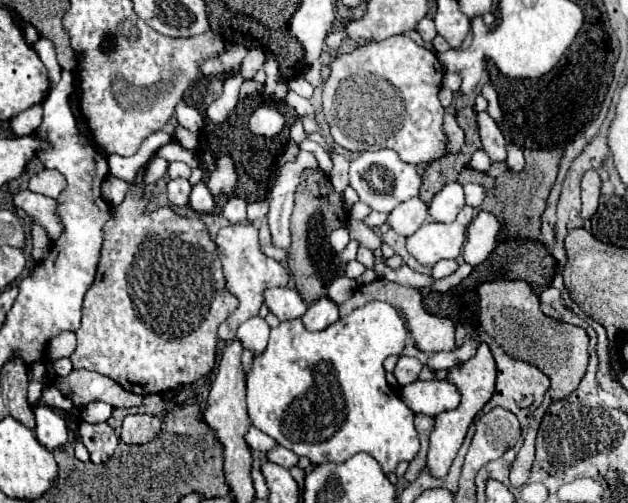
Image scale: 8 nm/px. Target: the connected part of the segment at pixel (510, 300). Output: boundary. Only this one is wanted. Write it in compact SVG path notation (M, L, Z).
M498 279L492 283L484 283L478 289L478 295L482 297L482 309L480 309L480 321L482 321L482 331L488 333L512 359L520 359L528 365L538 367L548 379L550 379L550 389L544 395L542 405L536 409L524 445L518 451L512 469L510 469L510 485L512 487L522 487L528 477L530 469L534 463L534 441L536 441L536 431L538 425L552 401L568 397L580 383L580 379L586 373L588 365L588 335L584 329L568 325L558 319L550 319L540 311L538 297L532 293L530 285L526 281L508 281L508 279Z

